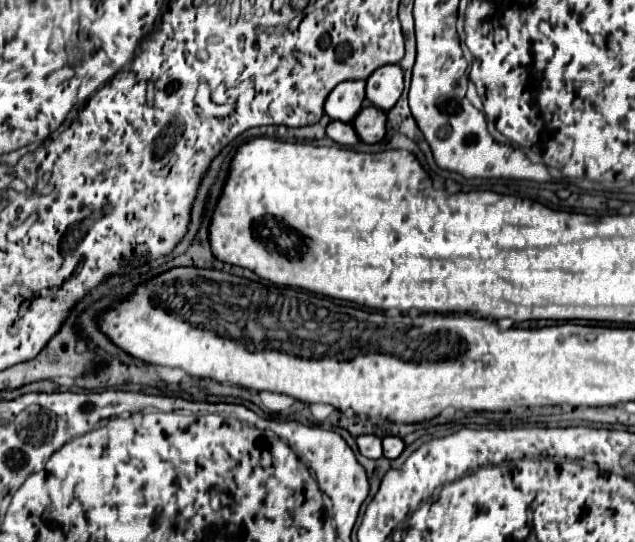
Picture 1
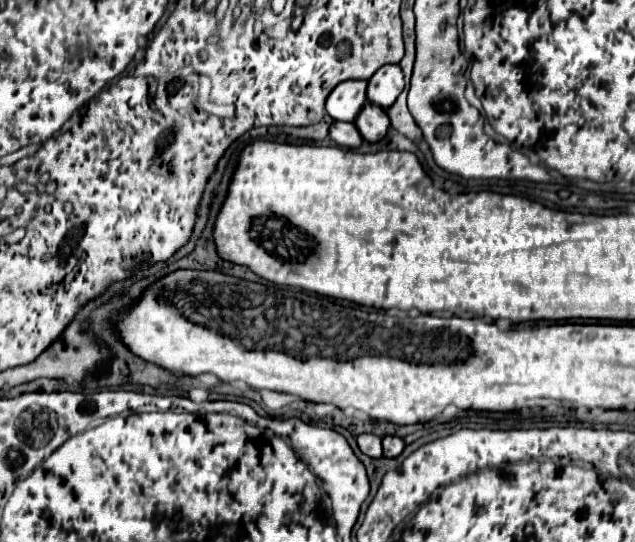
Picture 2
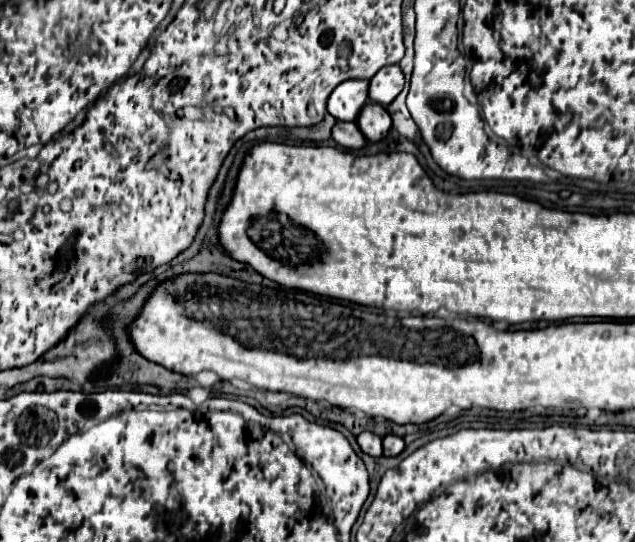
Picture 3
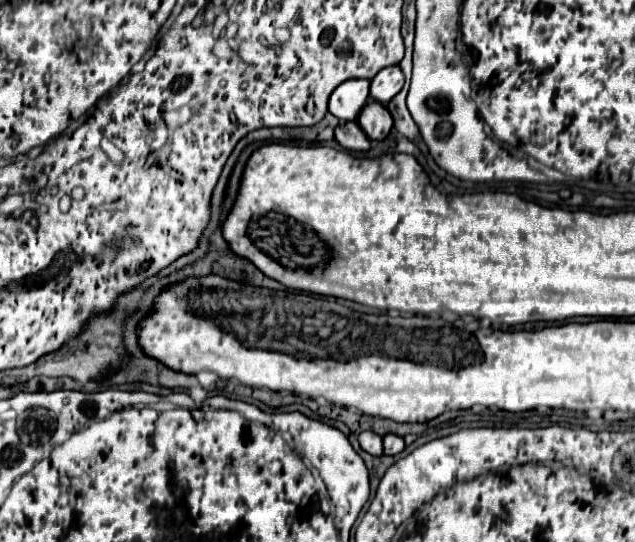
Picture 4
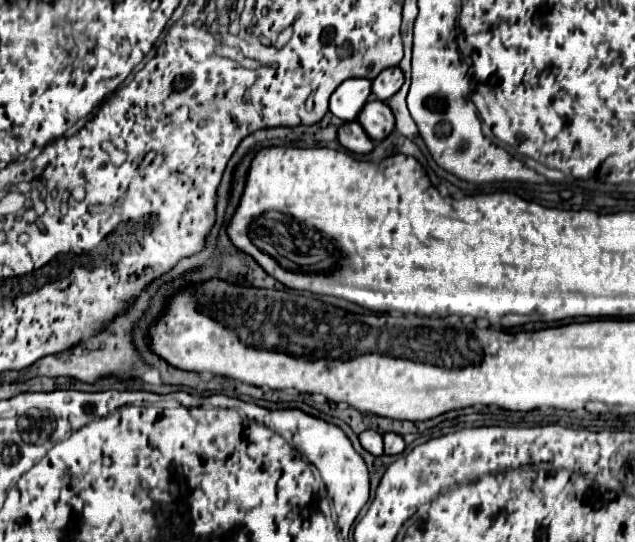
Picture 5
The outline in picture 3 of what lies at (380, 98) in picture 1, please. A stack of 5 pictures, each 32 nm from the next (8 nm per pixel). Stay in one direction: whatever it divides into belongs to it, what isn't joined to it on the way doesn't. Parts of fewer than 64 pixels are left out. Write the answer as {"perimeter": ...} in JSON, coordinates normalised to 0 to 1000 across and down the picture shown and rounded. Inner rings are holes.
{"perimeter":[[[617,118],[592,133],[592,140],[583,148],[580,177],[586,188],[608,199],[633,170],[633,162],[636,162],[636,137],[627,118]]]}

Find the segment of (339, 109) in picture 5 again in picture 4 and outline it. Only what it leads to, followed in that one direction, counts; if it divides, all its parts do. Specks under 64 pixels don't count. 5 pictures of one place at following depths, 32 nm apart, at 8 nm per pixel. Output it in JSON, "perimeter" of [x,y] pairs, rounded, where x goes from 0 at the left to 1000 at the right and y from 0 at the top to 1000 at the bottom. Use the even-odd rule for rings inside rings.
{"perimeter":[[[545,148],[539,151],[517,185],[517,203],[532,221],[561,221],[573,192],[580,188],[583,148]]]}

